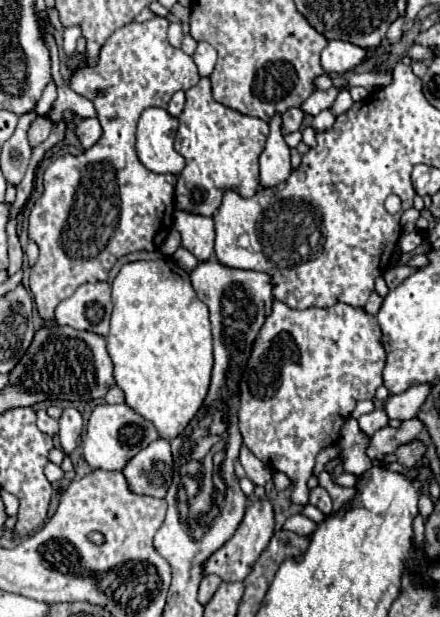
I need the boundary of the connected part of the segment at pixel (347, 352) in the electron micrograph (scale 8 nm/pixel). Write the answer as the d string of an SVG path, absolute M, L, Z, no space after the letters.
M275 302L271 316L263 324L255 340L251 358L241 378L241 408L239 428L243 444L269 468L285 472L294 484L291 500L307 500L310 490L307 481L313 474L317 454L337 444L345 420L351 416L359 400L373 400L375 390L383 384L381 372L385 366L385 348L381 344L381 328L375 316L363 308L335 304L331 308L291 310L283 302Z

